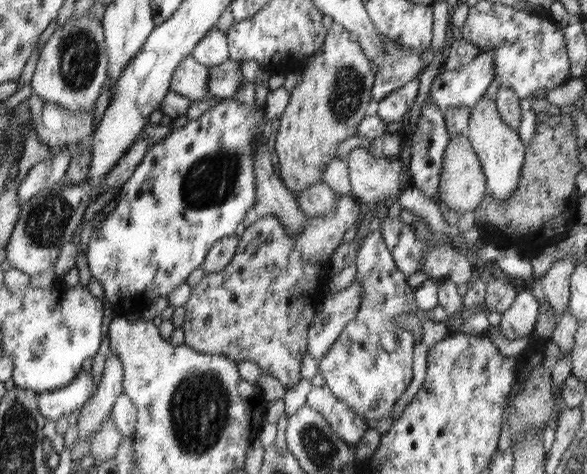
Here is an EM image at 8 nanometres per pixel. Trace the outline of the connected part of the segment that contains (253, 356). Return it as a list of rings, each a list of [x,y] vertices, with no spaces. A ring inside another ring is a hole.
[[[337,195],[337,204],[335,205],[335,208],[326,215],[309,217],[309,222],[304,226],[304,230],[302,230],[300,234],[296,234],[296,236],[290,236],[290,234],[286,232],[286,226],[282,226],[282,222],[273,215],[262,217],[258,219],[258,221],[255,221],[255,223],[252,223],[252,225],[246,227],[246,232],[242,233],[242,237],[240,238],[237,253],[228,267],[218,273],[206,273],[202,278],[202,281],[191,288],[189,300],[184,306],[185,320],[182,325],[182,331],[184,331],[184,344],[192,346],[194,349],[198,350],[198,353],[204,352],[225,355],[238,364],[242,361],[253,361],[261,369],[261,373],[270,373],[272,377],[276,377],[285,390],[296,385],[301,380],[302,360],[308,352],[308,330],[317,313],[316,305],[320,306],[320,297],[322,297],[322,293],[304,293],[304,291],[322,291],[322,279],[330,279],[331,277],[329,272],[330,256],[340,245],[344,233],[354,225],[354,221],[356,221],[356,217],[358,217],[358,211],[360,211],[360,209],[358,209],[358,205],[356,205],[356,200],[352,199],[349,195]]]

